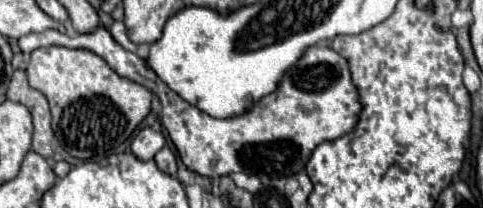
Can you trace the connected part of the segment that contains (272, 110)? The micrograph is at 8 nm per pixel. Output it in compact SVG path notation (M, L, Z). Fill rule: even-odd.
M97 26L93 32L79 32L75 36L63 34L59 30L45 30L19 38L19 48L23 54L31 54L43 46L83 48L95 52L121 78L133 80L155 92L161 100L161 122L171 142L175 144L183 164L199 176L219 178L231 172L243 172L263 180L299 174L319 144L337 140L355 128L361 110L347 60L329 46L307 48L303 56L285 72L275 92L263 96L257 104L253 104L251 110L223 120L201 112L177 96L163 82L159 82L149 72L145 62L137 54L121 48L103 26Z

